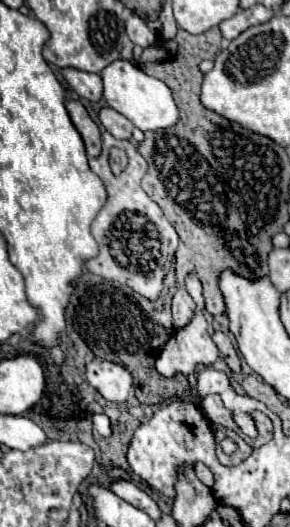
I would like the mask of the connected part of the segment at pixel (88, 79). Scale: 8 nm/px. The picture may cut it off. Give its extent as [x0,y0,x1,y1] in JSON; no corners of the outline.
[62,68,102,102]

